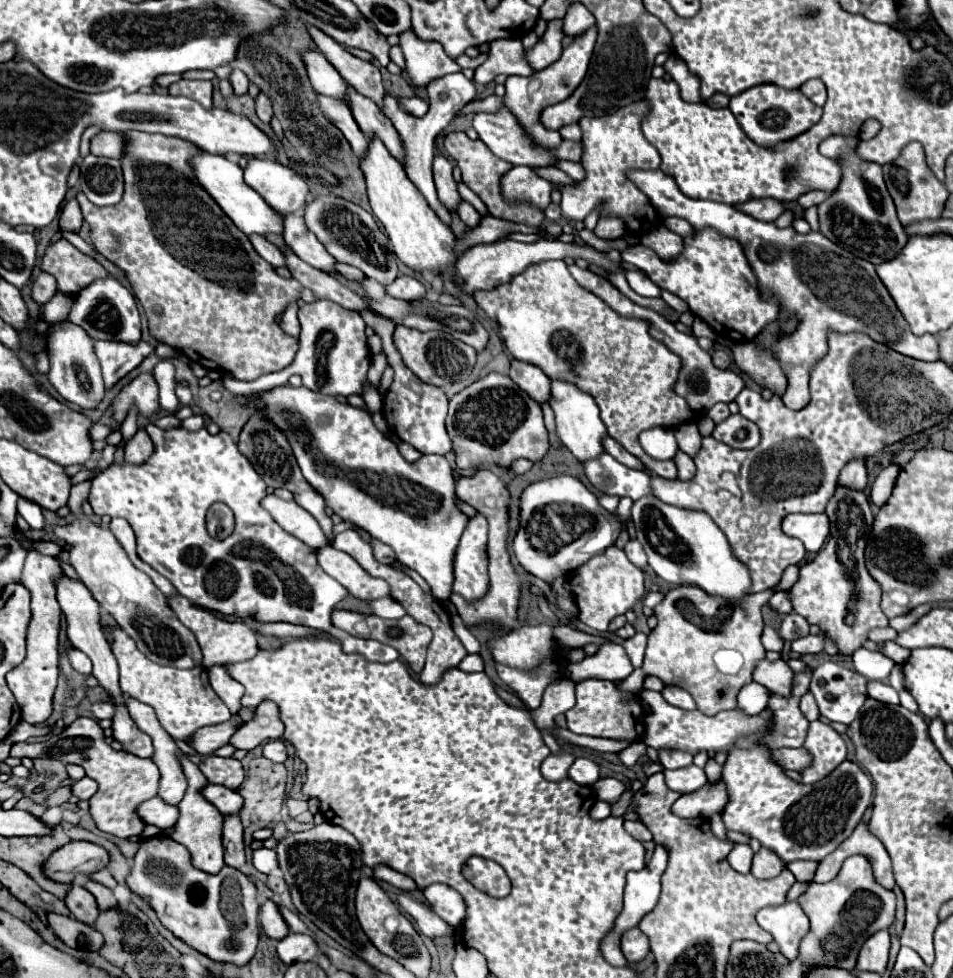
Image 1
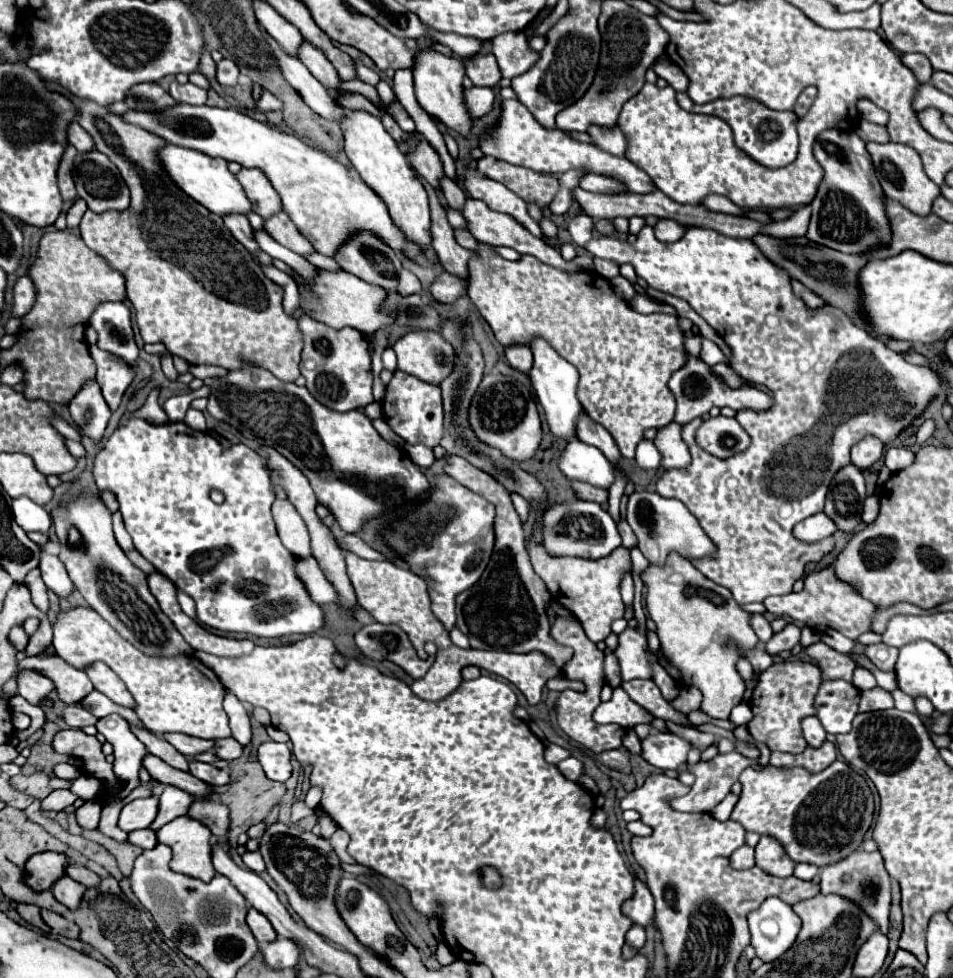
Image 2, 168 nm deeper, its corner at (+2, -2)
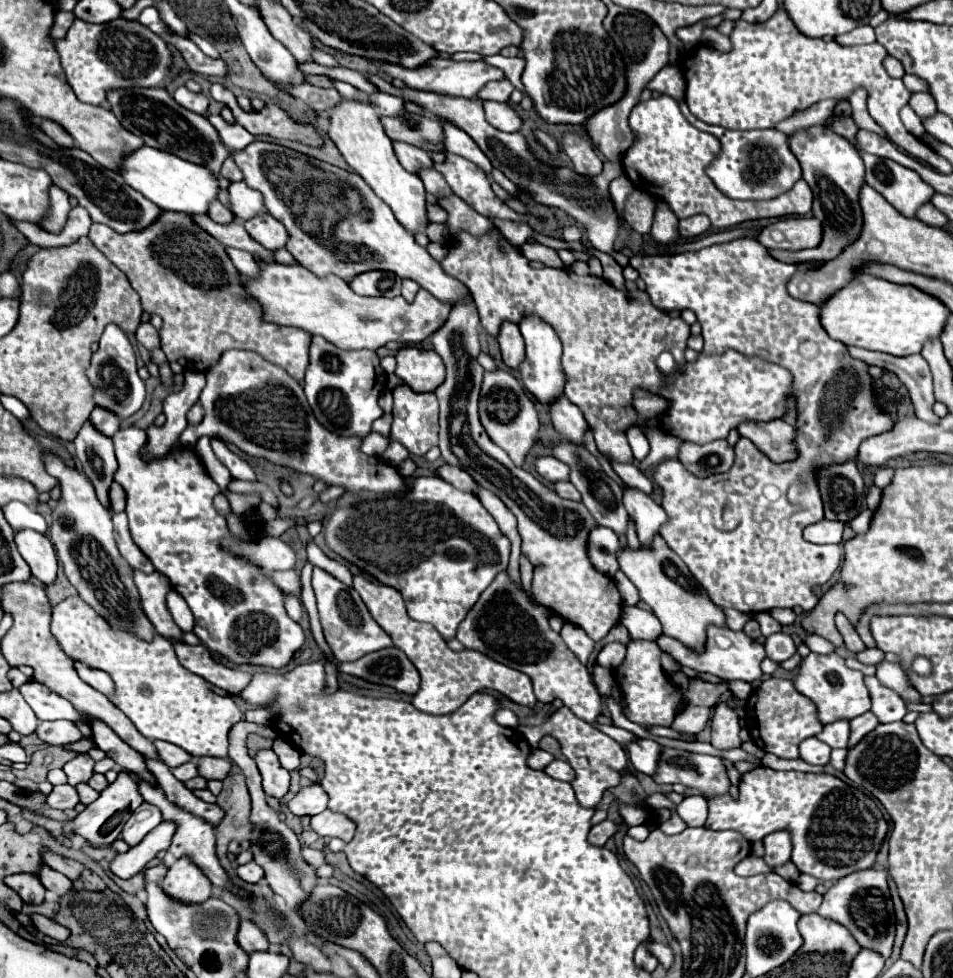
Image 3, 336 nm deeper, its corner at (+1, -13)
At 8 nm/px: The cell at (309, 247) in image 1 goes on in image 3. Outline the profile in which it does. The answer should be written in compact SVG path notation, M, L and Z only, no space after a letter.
M268 212L258 214L256 218L246 220L244 222L244 228L266 250L278 250L278 248L284 248L286 246L286 240L288 240L286 228L274 216L270 216Z

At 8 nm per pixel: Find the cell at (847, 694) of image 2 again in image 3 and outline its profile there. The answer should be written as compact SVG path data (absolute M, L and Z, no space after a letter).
M838 720L830 726L824 726L824 730L818 734L818 740L826 742L830 748L846 748L848 746L848 734L850 734L848 722Z

